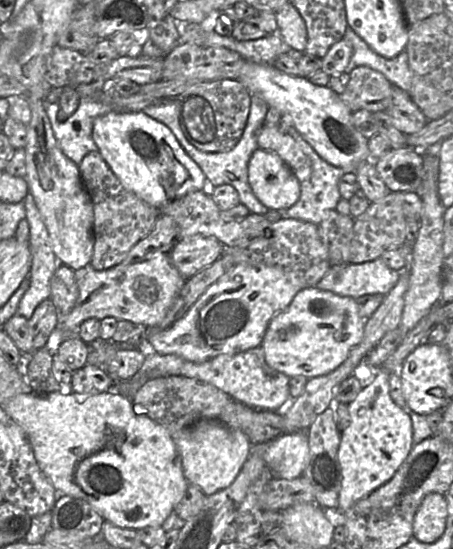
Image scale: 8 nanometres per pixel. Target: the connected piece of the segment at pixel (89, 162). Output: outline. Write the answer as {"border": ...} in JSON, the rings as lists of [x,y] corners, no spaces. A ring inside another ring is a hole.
{"border":[[[98,151],[89,152],[78,166],[94,213],[94,249],[90,266],[106,270],[120,264],[131,248],[153,229],[159,209],[146,203],[123,187]]]}

